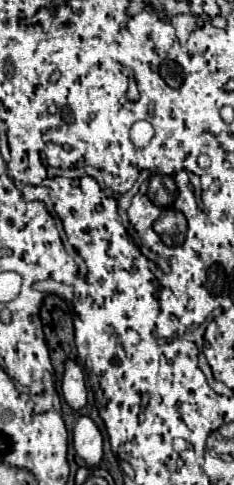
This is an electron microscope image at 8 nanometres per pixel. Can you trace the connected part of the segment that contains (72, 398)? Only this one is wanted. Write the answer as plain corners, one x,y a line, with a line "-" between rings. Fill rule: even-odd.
65,360
63,362
63,368
65,368
61,386
63,400
69,404
69,408
79,410
87,402
87,390
83,372
81,372
81,368
73,360

